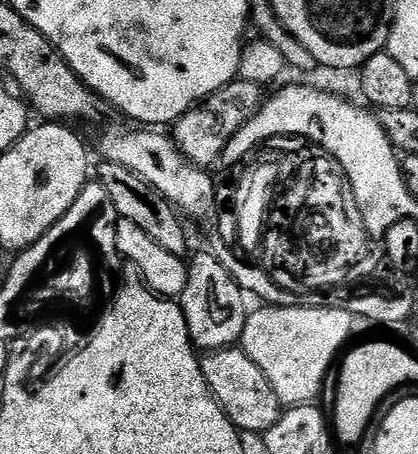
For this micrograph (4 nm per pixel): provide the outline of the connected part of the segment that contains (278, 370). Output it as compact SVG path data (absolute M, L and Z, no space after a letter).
M265 304L260 308L262 310L257 310L254 314L252 311L246 317L239 343L240 350L249 357L251 364L259 367L259 372L263 372L263 376L267 376L267 384L275 388L275 396L279 396L282 407L308 406L316 403L316 398L321 394L321 385L324 384L333 361L335 366L339 355L346 349L345 341L353 334L353 314L346 310L328 310L323 304Z

